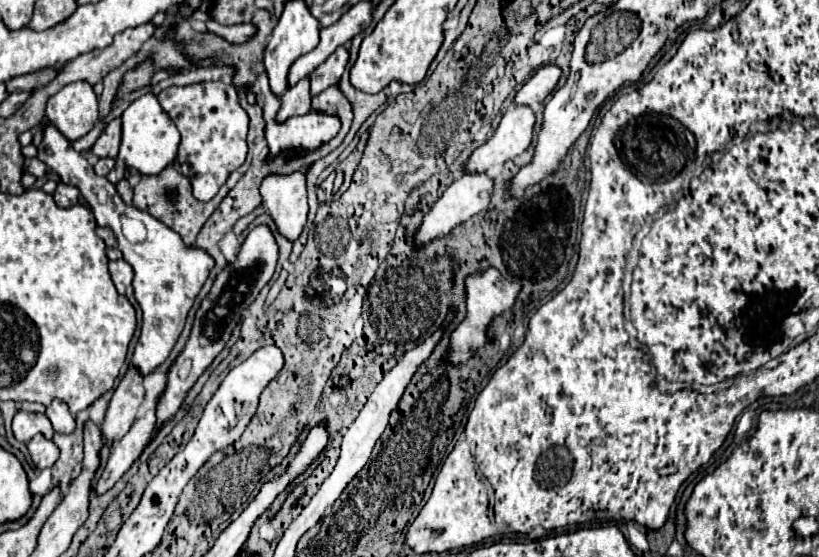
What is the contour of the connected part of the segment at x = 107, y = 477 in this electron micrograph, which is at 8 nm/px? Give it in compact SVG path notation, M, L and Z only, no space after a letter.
M148 410L134 422L130 432L112 446L108 464L94 488L96 496L102 496L104 492L108 492L124 476L124 472L132 466L132 462L142 454L142 450L152 440L154 428L156 428L156 414L154 410Z

